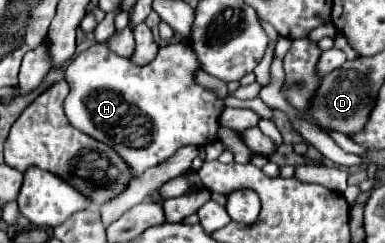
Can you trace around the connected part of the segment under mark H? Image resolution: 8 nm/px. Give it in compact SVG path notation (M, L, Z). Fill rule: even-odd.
M95 43L93 47L81 51L65 69L65 81L71 87L65 99L67 119L79 131L111 145L119 155L123 155L123 159L127 159L127 163L131 163L135 175L139 175L147 167L171 157L183 145L207 145L219 139L219 117L225 109L225 99L213 89L199 85L195 81L197 71L201 71L201 63L195 51L185 43L169 43L159 47L157 57L143 67L111 53L105 43Z

